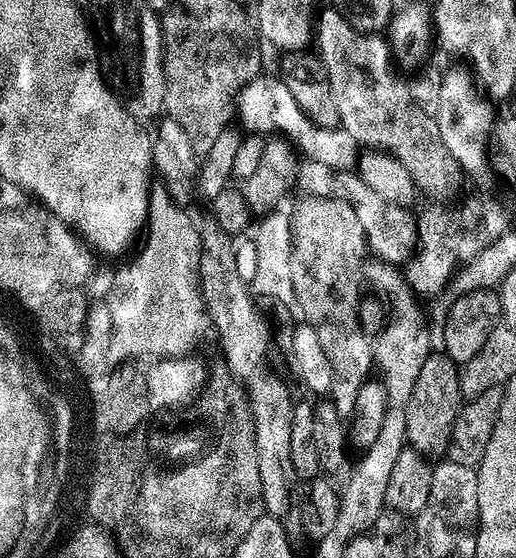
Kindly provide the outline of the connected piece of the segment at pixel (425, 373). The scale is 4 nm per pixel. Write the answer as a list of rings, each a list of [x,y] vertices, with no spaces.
[[[443,352],[429,354],[426,364],[422,364],[418,372],[418,380],[414,380],[414,392],[410,392],[410,404],[406,408],[407,445],[429,460],[443,459],[447,455],[450,432],[461,405],[457,363]]]

